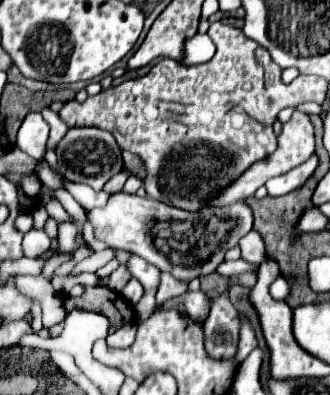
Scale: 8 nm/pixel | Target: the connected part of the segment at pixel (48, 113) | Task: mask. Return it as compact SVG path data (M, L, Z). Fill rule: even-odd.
M49 107L45 109L45 111L41 111L43 113L43 117L45 117L45 121L49 123L49 127L51 127L51 133L49 133L49 141L47 141L47 149L51 149L51 151L55 151L57 149L57 143L65 137L65 131L69 129L61 119L59 119L59 115L57 113L53 113Z

